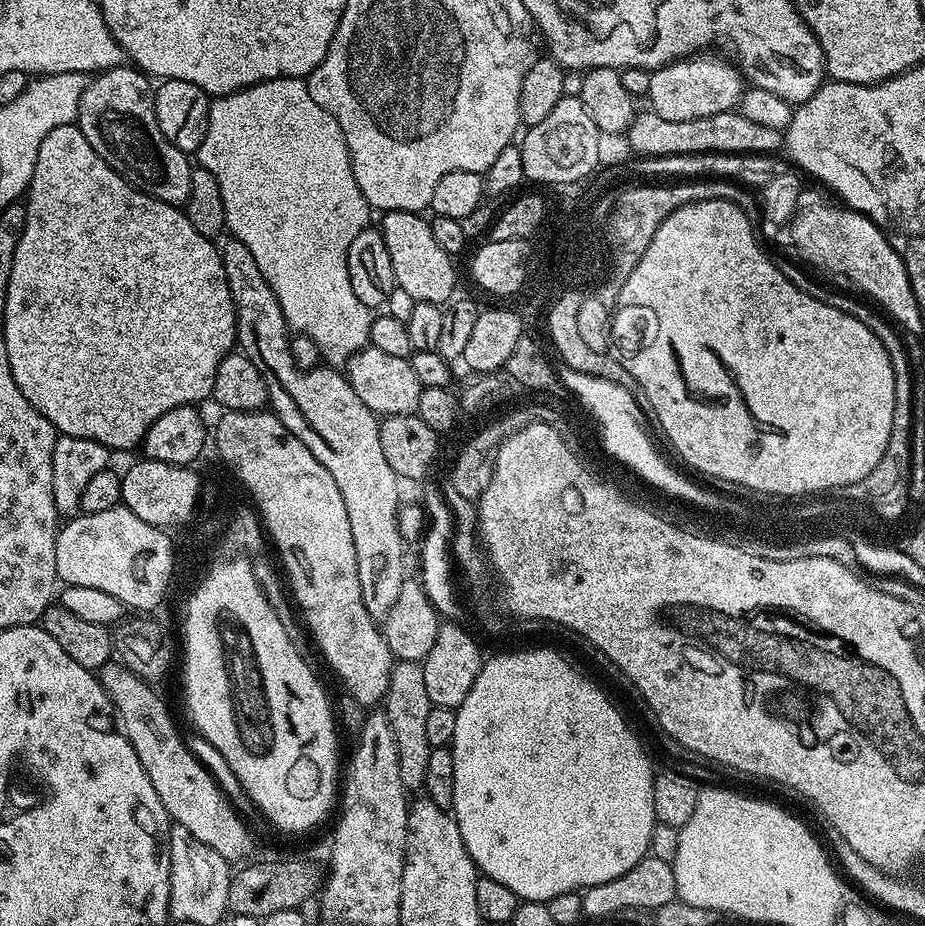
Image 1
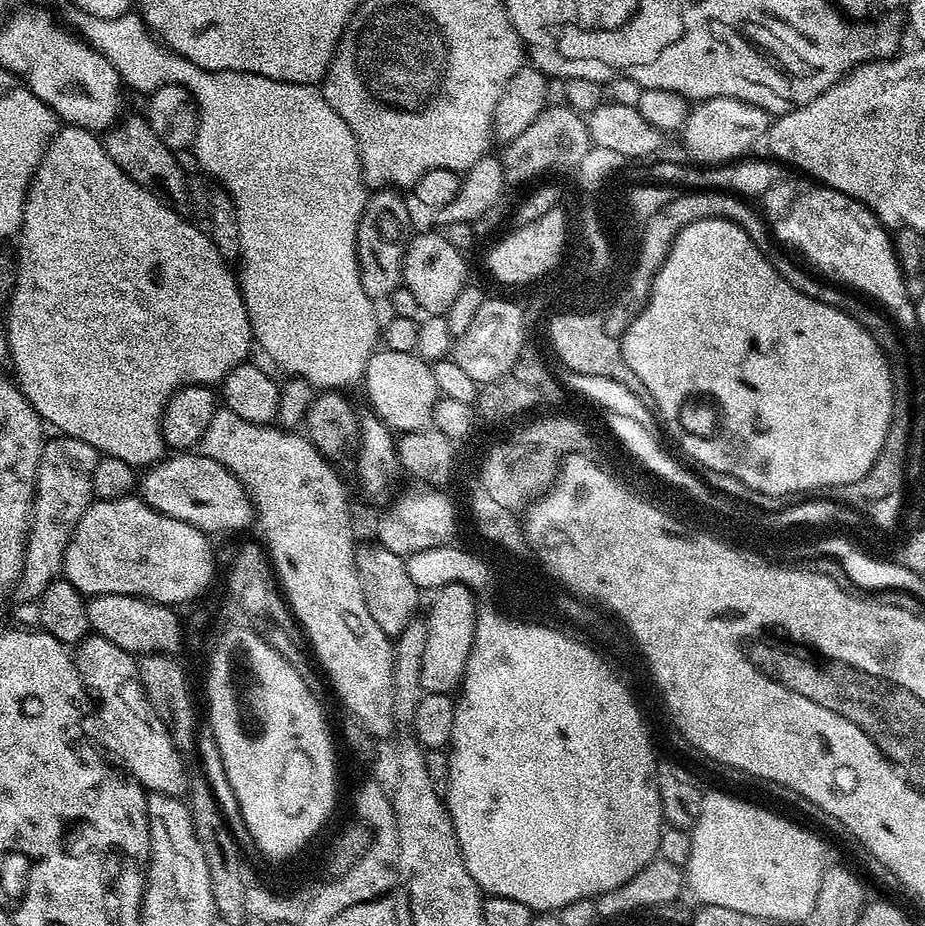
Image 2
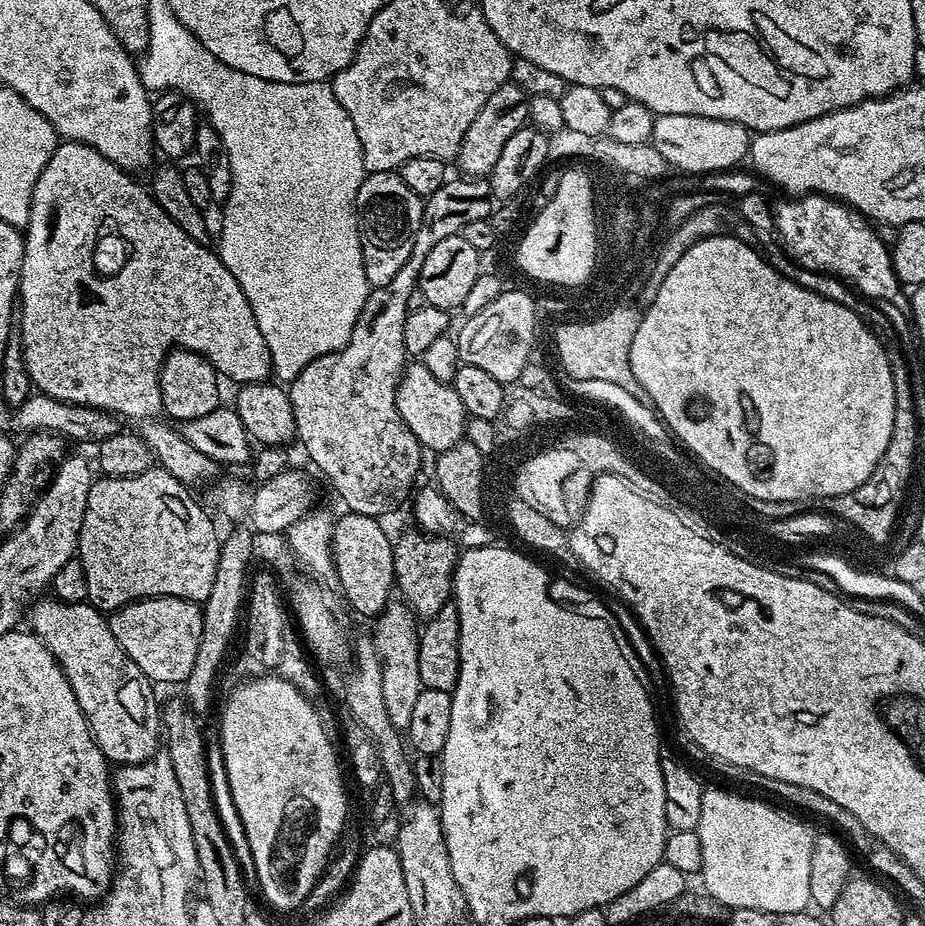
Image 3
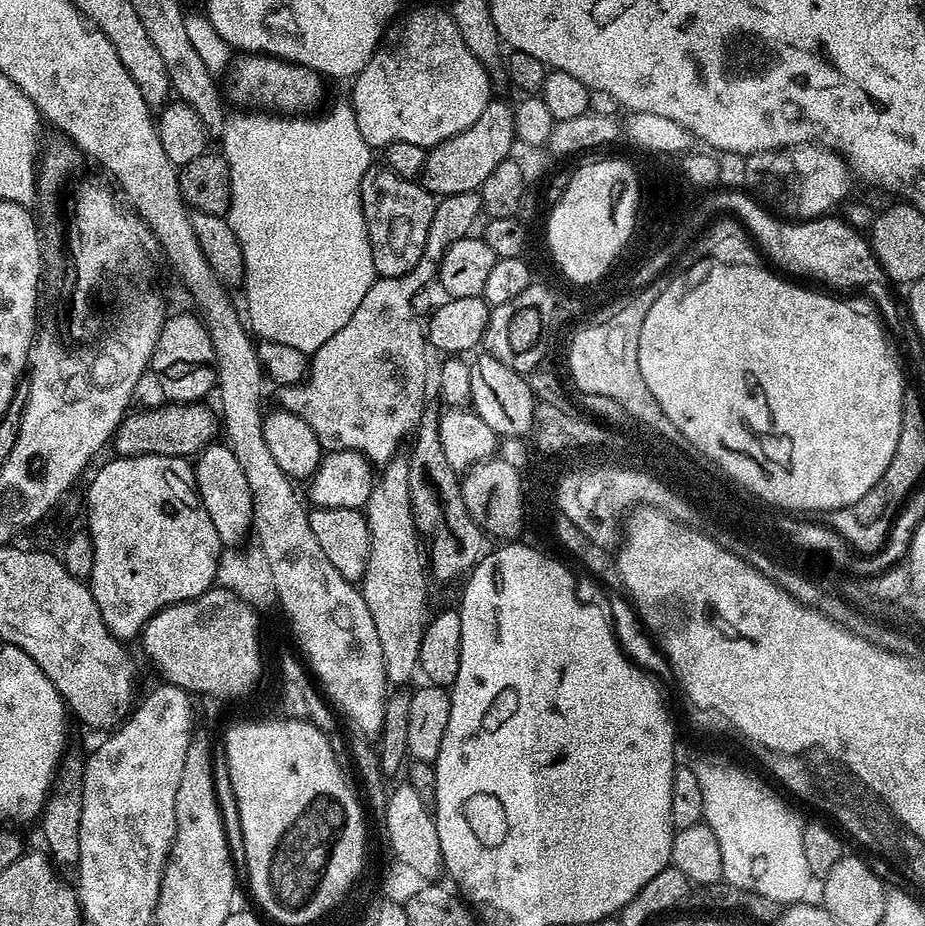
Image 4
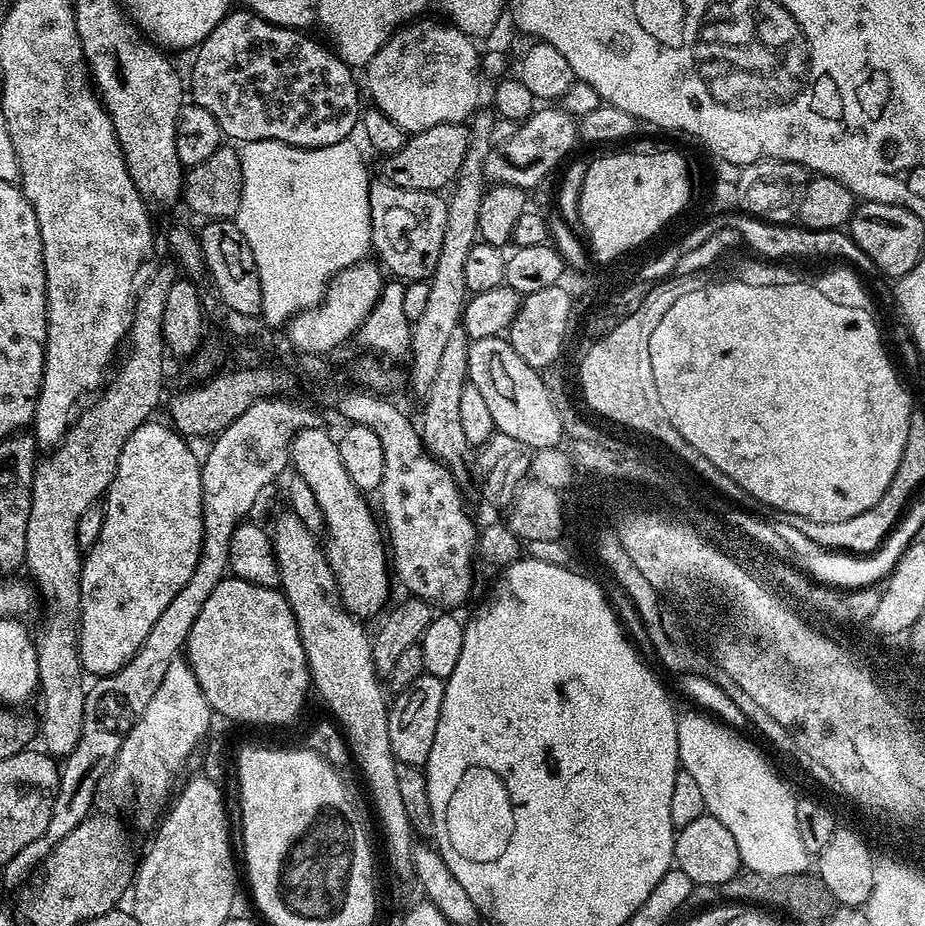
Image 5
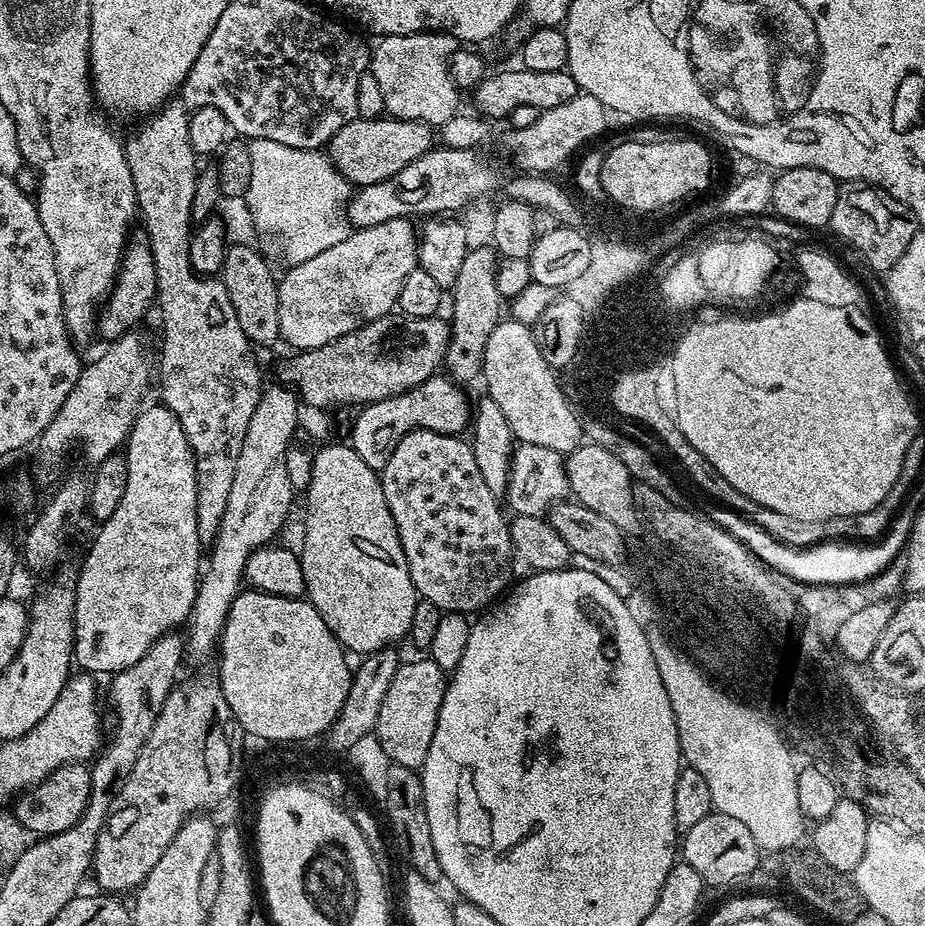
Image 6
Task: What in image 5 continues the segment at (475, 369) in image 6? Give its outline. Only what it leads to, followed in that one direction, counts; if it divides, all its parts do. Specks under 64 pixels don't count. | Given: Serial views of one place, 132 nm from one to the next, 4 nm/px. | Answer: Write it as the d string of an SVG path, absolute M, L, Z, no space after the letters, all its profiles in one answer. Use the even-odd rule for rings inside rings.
M457 330L446 341L434 382L430 382L430 390L423 397L424 413L421 414L420 420L418 418L418 429L427 451L447 467L460 482L464 482L468 476L468 468L464 465L464 459L470 452L470 446L466 442L466 433L462 431L460 420L462 390L470 382L468 378L469 343L468 336L462 330Z

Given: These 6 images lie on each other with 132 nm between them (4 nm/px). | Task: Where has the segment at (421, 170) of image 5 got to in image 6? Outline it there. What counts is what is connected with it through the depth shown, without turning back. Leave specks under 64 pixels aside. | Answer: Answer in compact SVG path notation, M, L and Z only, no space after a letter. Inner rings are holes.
M381 118L378 120L354 119L344 126L326 145L326 155L338 174L352 186L363 186L391 180L404 166L432 151L434 132L431 127L417 120Z

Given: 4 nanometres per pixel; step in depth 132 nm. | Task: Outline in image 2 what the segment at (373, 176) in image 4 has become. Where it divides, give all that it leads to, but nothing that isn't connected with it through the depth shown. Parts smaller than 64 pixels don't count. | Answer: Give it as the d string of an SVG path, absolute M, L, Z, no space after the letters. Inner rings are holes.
M382 188L373 191L364 201L362 218L356 235L356 257L362 278L362 290L374 302L387 301L404 279L404 255L413 235L412 216L399 191Z

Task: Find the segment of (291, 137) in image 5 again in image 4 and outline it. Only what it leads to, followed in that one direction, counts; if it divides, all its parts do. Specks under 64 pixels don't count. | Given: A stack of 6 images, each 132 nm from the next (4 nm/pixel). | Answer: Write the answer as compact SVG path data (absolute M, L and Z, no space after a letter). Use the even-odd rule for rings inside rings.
M243 53L231 61L226 70L227 76L228 80L224 82L227 97L238 106L280 114L302 114L311 111L322 98L322 78L319 73L272 56Z

